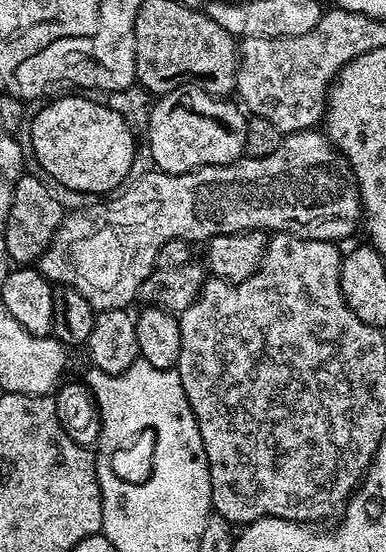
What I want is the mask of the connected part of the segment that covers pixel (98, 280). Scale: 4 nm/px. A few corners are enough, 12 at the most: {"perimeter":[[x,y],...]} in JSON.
{"perimeter":[[315,128],[277,152],[152,172],[70,211],[37,263],[97,312],[157,248],[266,230],[335,242],[363,217]]}

